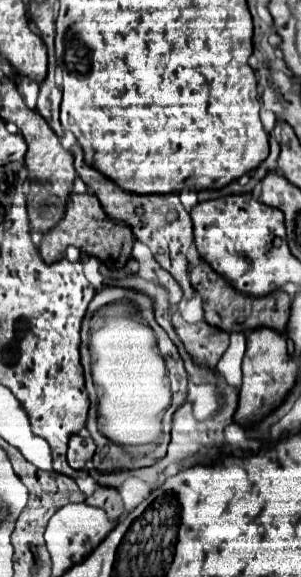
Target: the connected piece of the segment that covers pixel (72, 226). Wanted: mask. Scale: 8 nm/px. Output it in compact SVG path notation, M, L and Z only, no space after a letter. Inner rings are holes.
M74 193L68 201L64 219L48 233L42 235L42 245L40 245L40 255L44 259L44 263L56 263L64 257L66 247L78 247L84 255L96 257L102 263L116 263L118 267L124 267L128 263L128 259L132 257L132 245L134 245L134 237L132 231L128 227L124 227L122 223L110 223L108 215L104 215L104 209L100 207L98 199L90 193L78 195Z

